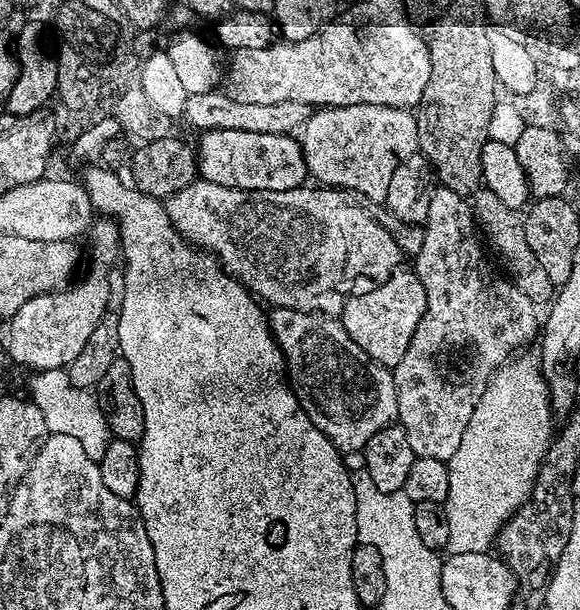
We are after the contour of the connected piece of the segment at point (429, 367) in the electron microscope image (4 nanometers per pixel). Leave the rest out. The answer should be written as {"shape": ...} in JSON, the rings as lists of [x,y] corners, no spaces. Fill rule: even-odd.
{"shape":[[[442,186],[436,187],[433,194],[433,202],[429,202],[429,218],[426,224],[422,225],[422,230],[421,254],[413,257],[413,270],[421,278],[421,286],[425,286],[425,302],[427,305],[425,306],[425,314],[421,318],[421,322],[417,322],[417,330],[409,342],[409,350],[405,350],[405,358],[401,358],[401,362],[393,370],[395,385],[397,386],[397,410],[399,411],[397,420],[398,423],[402,424],[405,434],[409,438],[409,446],[414,450],[416,456],[448,461],[453,458],[453,454],[457,453],[461,438],[464,437],[465,428],[469,425],[469,420],[473,415],[473,410],[477,407],[477,402],[481,401],[481,396],[487,389],[487,383],[491,381],[491,375],[498,368],[508,363],[516,353],[523,350],[518,350],[518,348],[525,347],[534,336],[536,339],[537,333],[541,328],[541,316],[535,313],[538,312],[537,305],[529,298],[525,298],[525,294],[521,294],[521,290],[517,290],[515,283],[508,280],[502,271],[497,270],[496,265],[490,259],[487,261],[483,257],[485,244],[475,223],[472,205],[461,194],[457,194],[453,190]]]}

